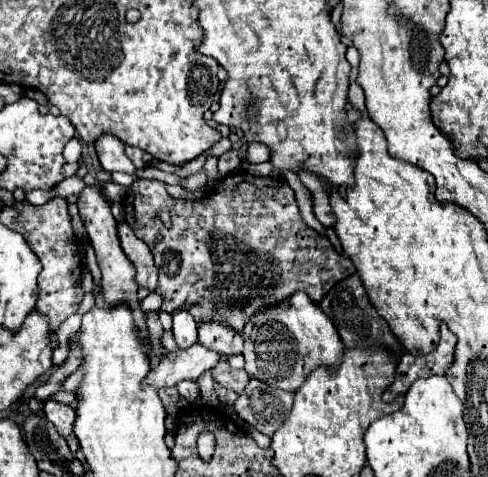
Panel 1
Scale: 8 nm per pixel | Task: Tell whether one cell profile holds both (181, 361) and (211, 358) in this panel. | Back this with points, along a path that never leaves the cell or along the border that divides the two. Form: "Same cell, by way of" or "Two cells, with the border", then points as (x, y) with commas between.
Same cell, by way of (195, 359)

